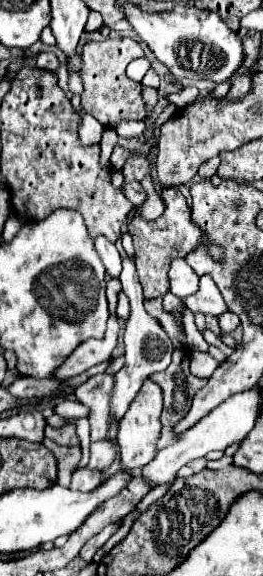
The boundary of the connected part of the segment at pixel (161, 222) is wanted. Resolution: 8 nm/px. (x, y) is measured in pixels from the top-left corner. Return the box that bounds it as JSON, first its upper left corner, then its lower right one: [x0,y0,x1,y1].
[128,187,204,299]

